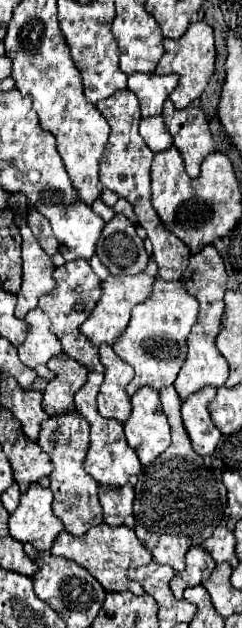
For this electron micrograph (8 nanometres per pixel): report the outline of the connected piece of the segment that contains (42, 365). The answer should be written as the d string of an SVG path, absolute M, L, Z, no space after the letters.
M33 309L25 317L27 339L19 345L19 359L31 367L39 377L51 379L53 373L47 367L47 361L59 353L63 353L61 343L51 333L51 325L47 315L41 309Z

